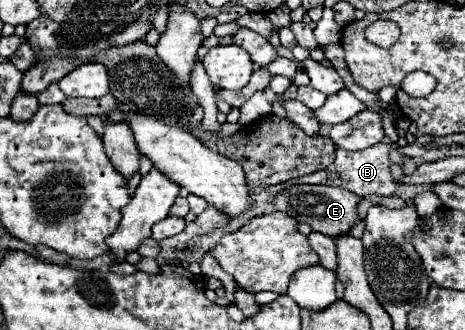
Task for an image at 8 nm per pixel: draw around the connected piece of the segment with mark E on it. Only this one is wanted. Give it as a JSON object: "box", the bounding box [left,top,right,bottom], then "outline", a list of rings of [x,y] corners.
{"box":[274,184,362,238],"outline":[[[300,184],[300,186],[286,186],[286,190],[282,190],[274,198],[274,206],[276,206],[276,210],[294,216],[298,222],[310,224],[314,232],[336,238],[336,236],[340,236],[340,232],[350,232],[350,228],[360,222],[360,216],[358,216],[360,200],[362,198],[358,198],[354,192],[344,190],[344,188]]]}

